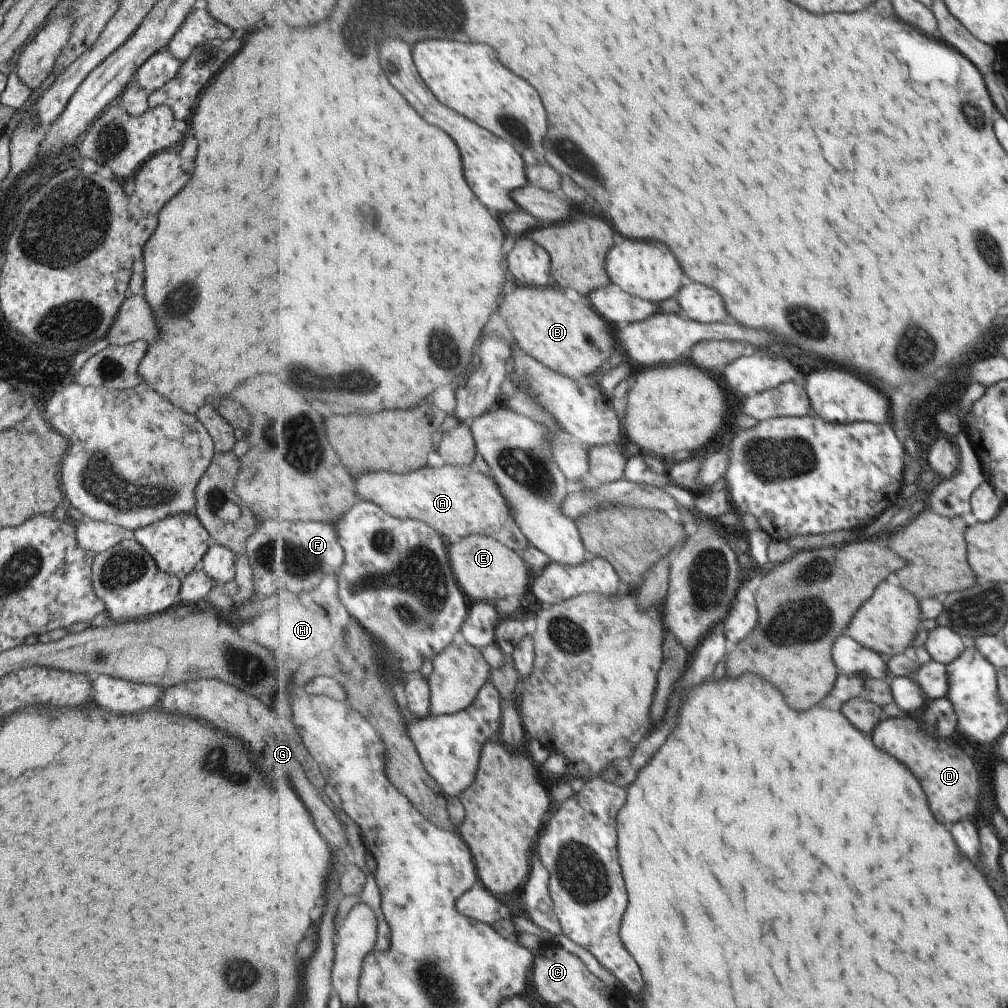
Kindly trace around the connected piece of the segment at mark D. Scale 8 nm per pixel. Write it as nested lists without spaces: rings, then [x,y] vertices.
[[[889,717],[883,720],[872,732],[874,743],[903,761],[920,778],[927,794],[931,794],[931,810],[939,814],[939,822],[951,824],[959,818],[967,819],[975,810],[977,800],[977,770],[959,742],[929,736],[921,721],[911,717]]]

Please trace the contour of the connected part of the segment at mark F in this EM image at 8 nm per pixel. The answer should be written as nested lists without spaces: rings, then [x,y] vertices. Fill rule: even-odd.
[[[260,522],[246,540],[247,564],[251,569],[254,595],[275,594],[276,590],[290,590],[303,594],[315,590],[329,573],[338,574],[345,560],[342,543],[334,523],[323,522]]]

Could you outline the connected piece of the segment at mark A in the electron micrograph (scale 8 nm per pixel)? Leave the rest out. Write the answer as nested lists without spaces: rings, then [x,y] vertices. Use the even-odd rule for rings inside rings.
[[[447,461],[442,467],[424,466],[397,476],[395,472],[365,472],[354,479],[359,500],[371,500],[390,515],[400,519],[413,519],[432,526],[443,538],[458,540],[466,535],[482,534],[497,536],[497,540],[522,554],[531,545],[524,532],[515,522],[504,494],[491,476],[485,476],[473,465],[459,465]]]

